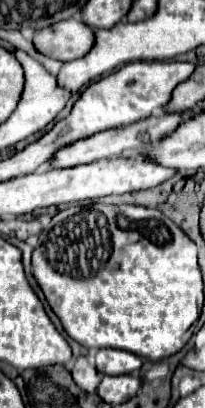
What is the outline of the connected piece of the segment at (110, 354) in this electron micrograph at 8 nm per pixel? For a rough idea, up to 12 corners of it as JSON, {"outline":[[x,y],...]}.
{"outline":[[100,349],[96,369],[102,375],[138,373],[142,359],[120,349]]}

